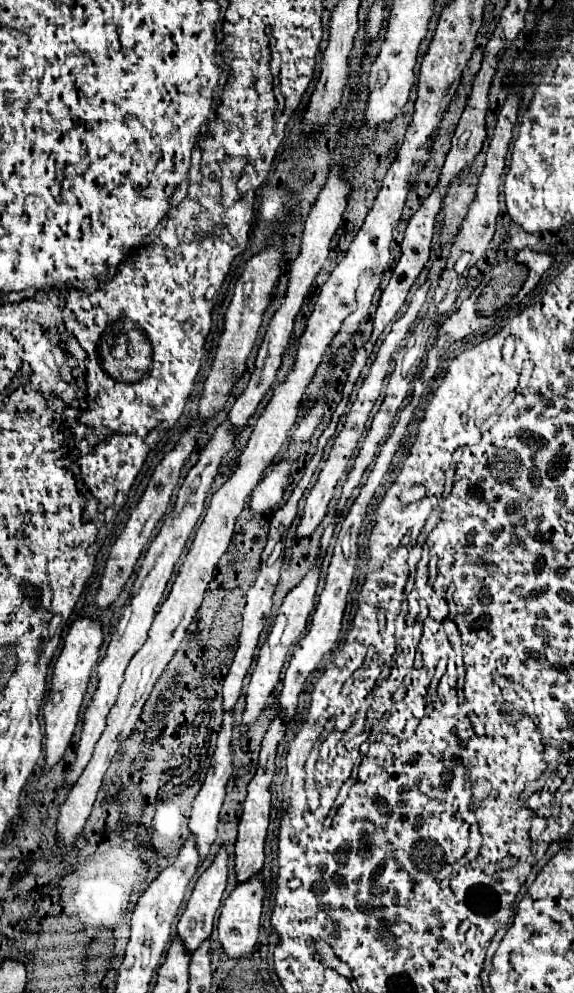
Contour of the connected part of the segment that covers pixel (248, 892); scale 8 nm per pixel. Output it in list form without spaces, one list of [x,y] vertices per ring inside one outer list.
[[[261,874],[253,876],[251,880],[247,880],[245,884],[239,884],[231,896],[225,900],[225,906],[221,910],[219,922],[217,922],[217,934],[219,934],[219,944],[223,948],[223,952],[227,954],[227,958],[245,958],[245,954],[249,954],[255,944],[257,944],[257,936],[259,936],[259,920],[261,920],[261,908],[263,908],[263,880]]]

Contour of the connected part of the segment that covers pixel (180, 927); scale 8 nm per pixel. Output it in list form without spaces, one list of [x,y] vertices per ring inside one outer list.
[[[225,846],[219,850],[215,862],[201,874],[187,906],[185,906],[185,912],[181,914],[179,918],[179,924],[177,924],[177,936],[179,940],[183,942],[185,946],[185,954],[193,954],[203,940],[207,940],[213,932],[213,920],[215,920],[215,912],[221,904],[221,896],[223,896],[223,890],[225,890],[225,884],[227,884],[227,850]]]

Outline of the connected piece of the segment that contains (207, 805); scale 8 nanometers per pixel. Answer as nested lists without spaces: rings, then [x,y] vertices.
[[[225,712],[223,714],[223,726],[221,726],[221,732],[219,732],[219,740],[217,740],[217,748],[215,748],[215,754],[213,754],[213,760],[211,760],[211,766],[209,766],[209,772],[207,772],[205,782],[203,782],[203,786],[201,786],[197,798],[195,798],[193,812],[191,812],[191,818],[189,818],[189,830],[195,836],[195,846],[199,850],[199,864],[205,862],[205,858],[209,856],[211,844],[217,838],[217,822],[219,822],[219,810],[221,810],[223,798],[225,798],[225,786],[227,786],[227,780],[233,774],[231,734],[233,734],[233,712]]]

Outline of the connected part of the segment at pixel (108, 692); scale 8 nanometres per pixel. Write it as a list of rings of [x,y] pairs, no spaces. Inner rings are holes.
[[[225,420],[213,434],[213,438],[209,440],[209,444],[205,446],[199,462],[191,468],[191,472],[187,474],[179,494],[177,494],[177,506],[173,508],[173,512],[167,516],[167,520],[163,522],[159,534],[155,536],[155,540],[151,542],[149,550],[145,552],[145,558],[143,558],[143,564],[141,564],[141,570],[137,574],[137,580],[133,584],[133,590],[131,590],[131,616],[129,616],[129,622],[127,622],[127,628],[125,632],[119,636],[119,634],[113,634],[109,646],[107,646],[107,654],[105,658],[99,662],[99,682],[97,682],[97,690],[93,694],[93,700],[91,704],[85,708],[85,718],[83,718],[83,728],[81,728],[81,738],[77,742],[77,748],[75,748],[75,764],[71,766],[69,774],[65,776],[63,780],[63,786],[61,786],[61,792],[59,792],[59,806],[63,804],[63,800],[67,798],[69,790],[73,788],[73,782],[79,780],[81,772],[85,770],[87,762],[91,760],[93,756],[93,748],[95,748],[95,742],[99,740],[99,736],[103,734],[105,730],[105,718],[111,710],[111,706],[115,704],[117,700],[117,694],[119,694],[119,688],[123,684],[123,674],[125,674],[125,668],[127,664],[131,662],[131,658],[135,656],[135,652],[145,644],[147,640],[147,632],[153,624],[153,618],[155,618],[155,608],[159,606],[161,598],[163,598],[163,590],[173,574],[173,568],[185,548],[185,542],[193,530],[193,526],[197,524],[201,512],[203,512],[203,504],[205,504],[205,496],[211,488],[211,482],[217,474],[217,468],[221,464],[221,458],[235,446],[235,434],[231,432],[229,428],[229,420]]]

